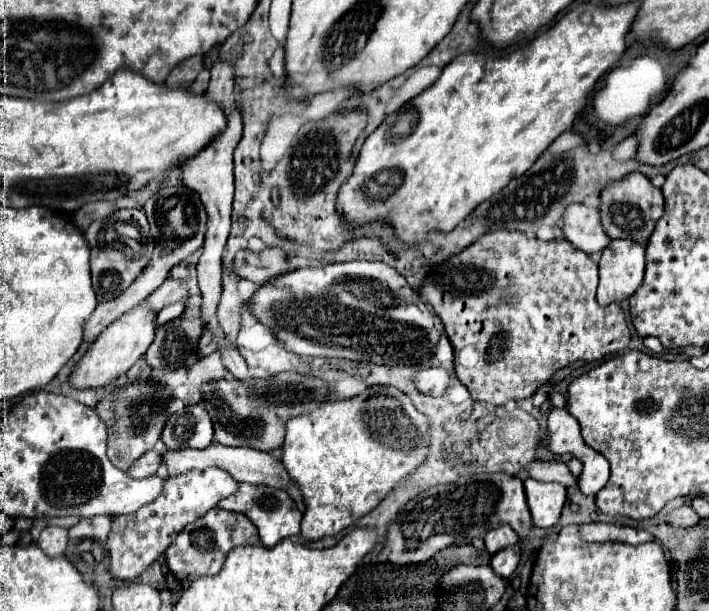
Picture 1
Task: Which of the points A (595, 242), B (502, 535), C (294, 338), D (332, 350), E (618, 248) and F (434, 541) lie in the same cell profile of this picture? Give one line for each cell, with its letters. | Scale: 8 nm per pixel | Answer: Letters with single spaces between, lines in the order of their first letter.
A
B
C D
E
F

